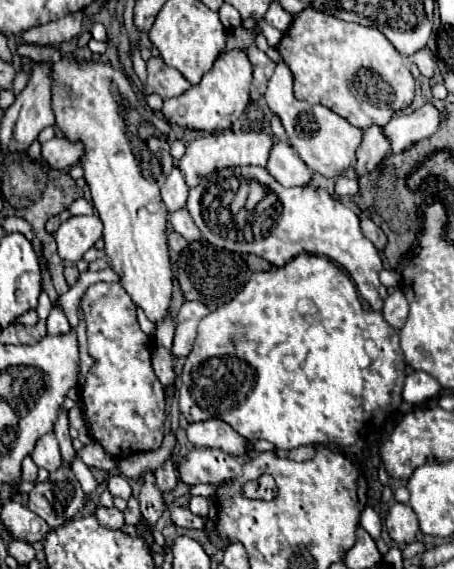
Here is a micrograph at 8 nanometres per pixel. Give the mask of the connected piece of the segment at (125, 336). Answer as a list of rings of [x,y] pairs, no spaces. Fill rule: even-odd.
[[[97,282],[81,298],[87,324],[89,354],[95,358],[81,402],[87,412],[93,438],[113,456],[157,450],[163,442],[165,392],[151,368],[153,338],[137,322],[137,308],[121,284]]]

